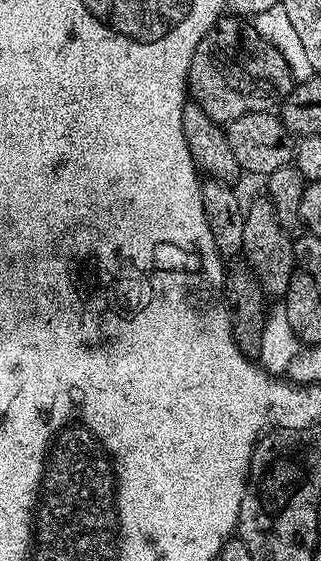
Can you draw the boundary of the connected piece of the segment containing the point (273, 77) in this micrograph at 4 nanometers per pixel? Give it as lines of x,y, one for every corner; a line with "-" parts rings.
242,17
217,19
190,58
189,96
212,121
223,125
236,117
244,117
244,113
277,108
295,82
288,61
284,61
284,53
264,41
256,33
253,22

